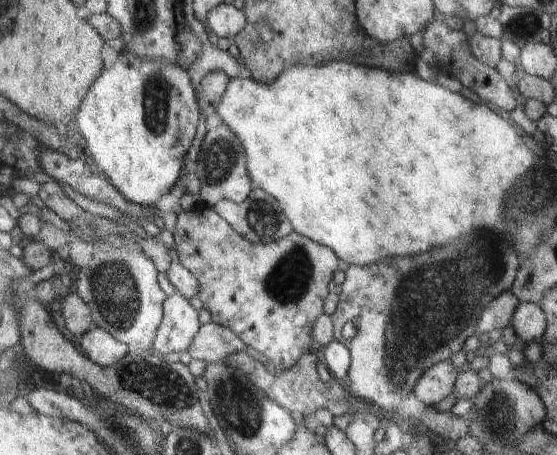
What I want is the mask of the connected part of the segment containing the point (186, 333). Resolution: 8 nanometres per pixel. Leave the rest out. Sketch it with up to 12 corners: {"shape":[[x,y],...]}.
{"shape":[[177,292],[164,300],[153,350],[181,354],[199,334],[197,310]]}

